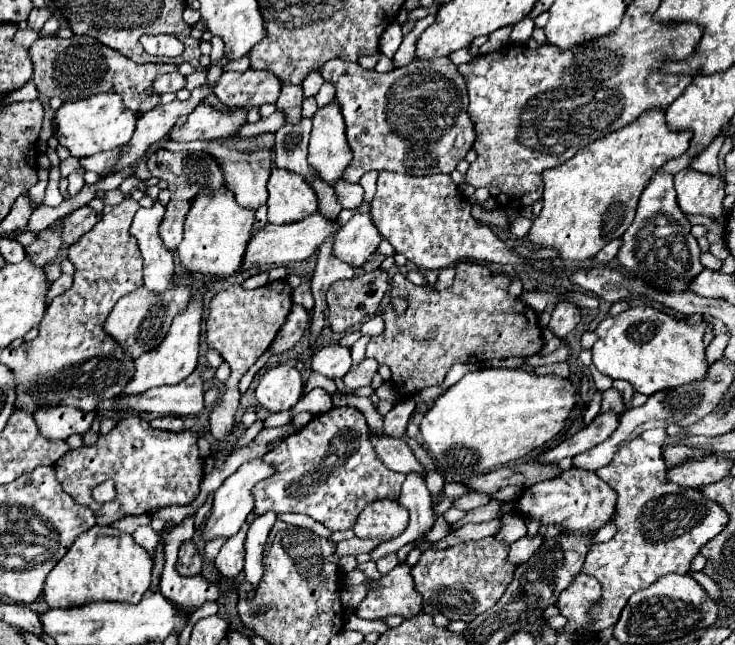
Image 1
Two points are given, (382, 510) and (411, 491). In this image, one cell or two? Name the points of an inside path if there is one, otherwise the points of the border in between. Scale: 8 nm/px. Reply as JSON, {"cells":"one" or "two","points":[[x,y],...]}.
{"cells":"two","points":[[380,542],[400,537],[407,530],[408,524],[410,524],[409,511],[398,501]]}

